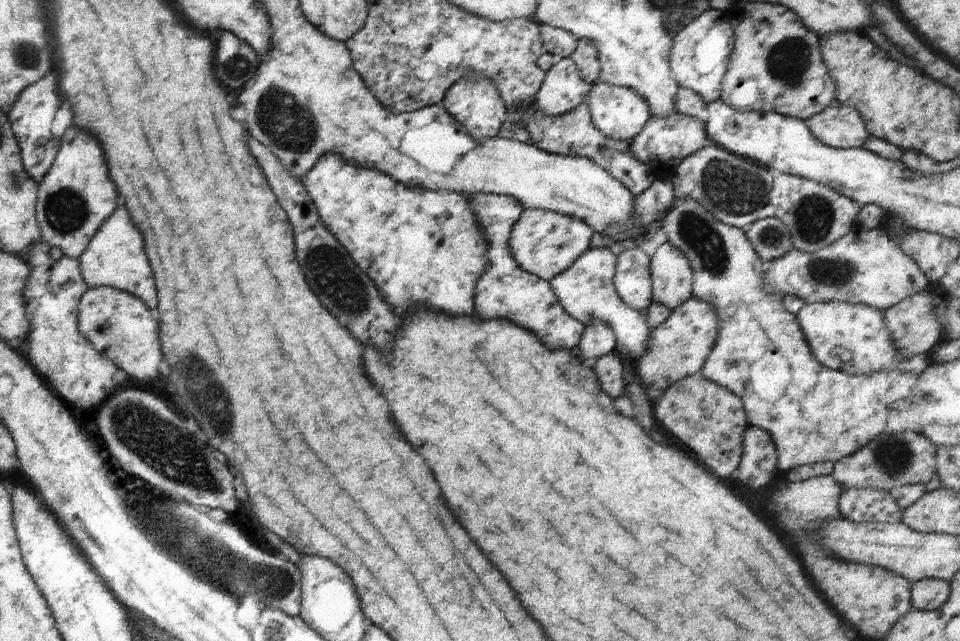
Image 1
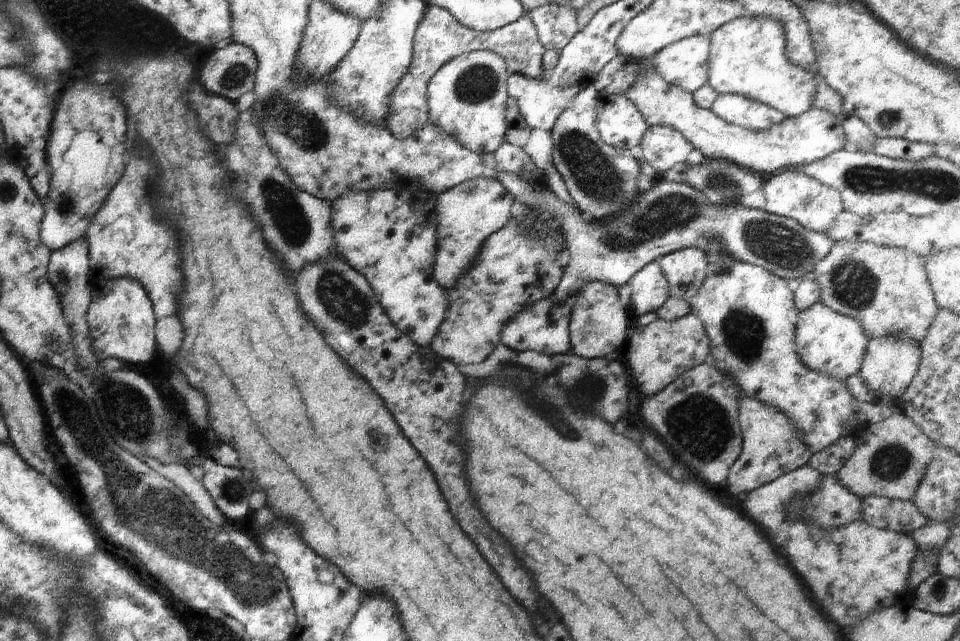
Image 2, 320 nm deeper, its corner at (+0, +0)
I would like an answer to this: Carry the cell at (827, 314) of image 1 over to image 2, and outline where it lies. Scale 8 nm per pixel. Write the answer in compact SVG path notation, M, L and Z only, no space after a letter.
M818 300L809 308L798 311L794 331L795 352L808 369L840 381L857 374L863 360L865 345L869 340L857 319L833 312Z

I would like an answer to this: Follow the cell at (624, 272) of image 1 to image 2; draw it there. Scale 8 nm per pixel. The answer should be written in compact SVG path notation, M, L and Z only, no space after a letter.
M651 261L627 282L629 305L637 316L655 312L667 300L668 284L657 261Z

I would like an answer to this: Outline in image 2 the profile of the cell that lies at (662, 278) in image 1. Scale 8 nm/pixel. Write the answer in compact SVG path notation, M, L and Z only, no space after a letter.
M697 247L679 249L656 259L668 284L668 296L686 303L697 294L706 274L706 256Z

